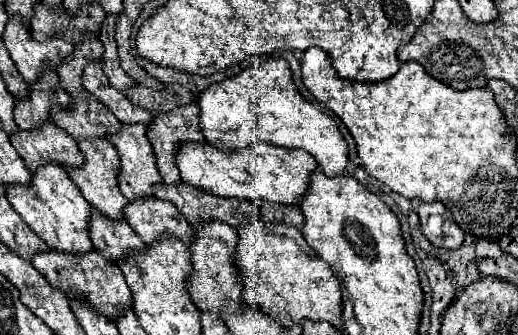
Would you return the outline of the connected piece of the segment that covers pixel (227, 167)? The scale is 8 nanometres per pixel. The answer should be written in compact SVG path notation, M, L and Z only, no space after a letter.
M205 142L181 148L177 166L181 170L181 180L205 194L237 200L267 200L281 206L299 206L305 192L309 190L309 180L317 168L317 162L305 150L285 150L271 144L261 144L261 154L255 152L253 146L223 154Z

